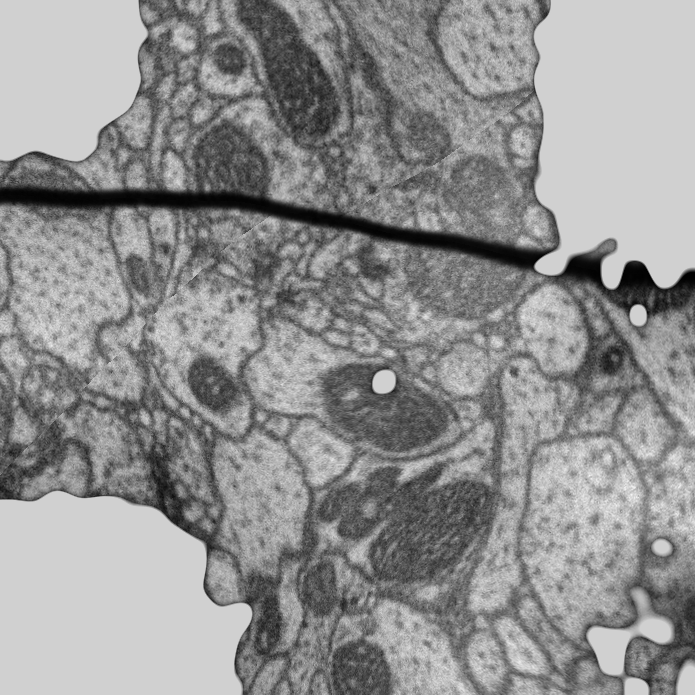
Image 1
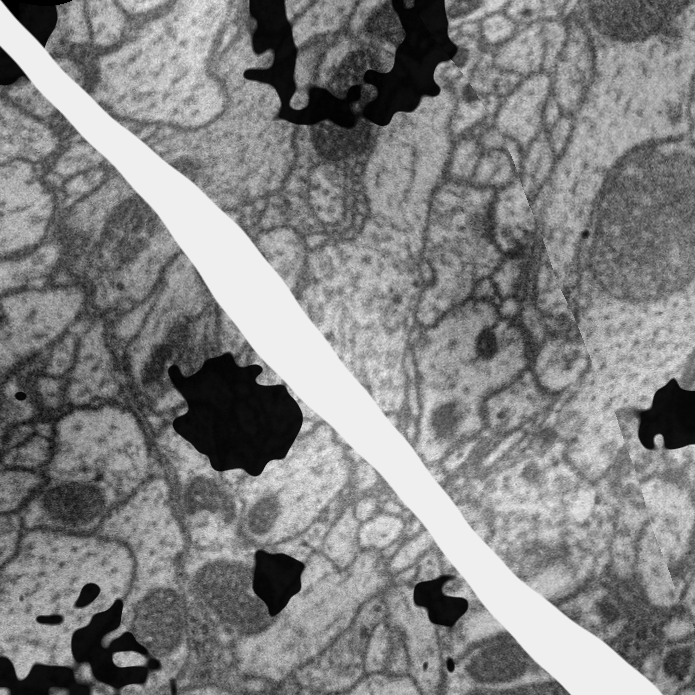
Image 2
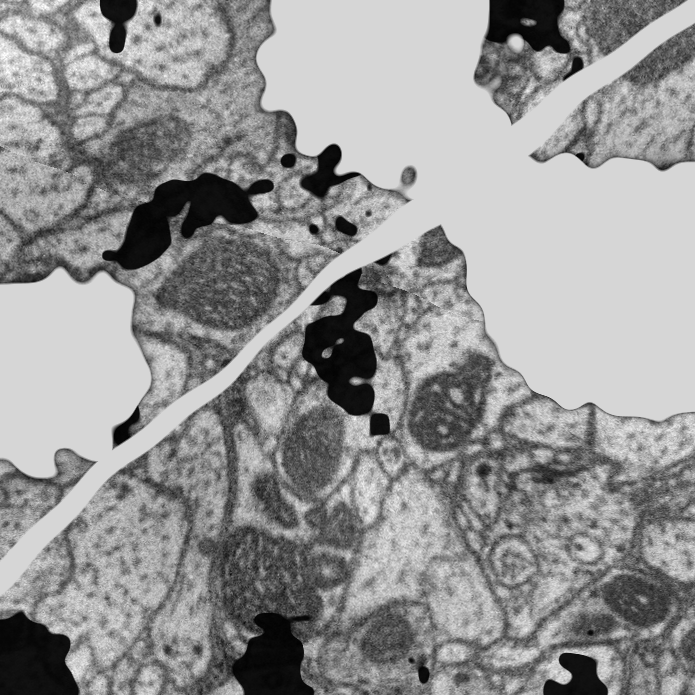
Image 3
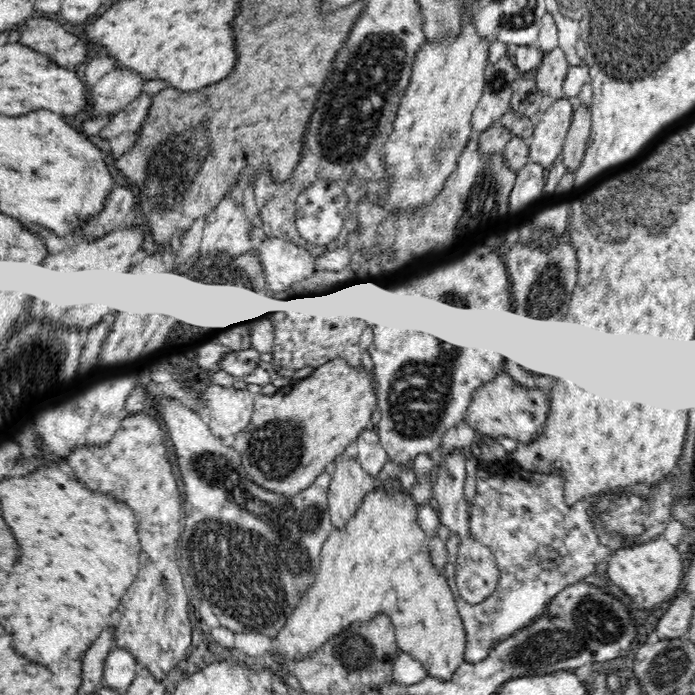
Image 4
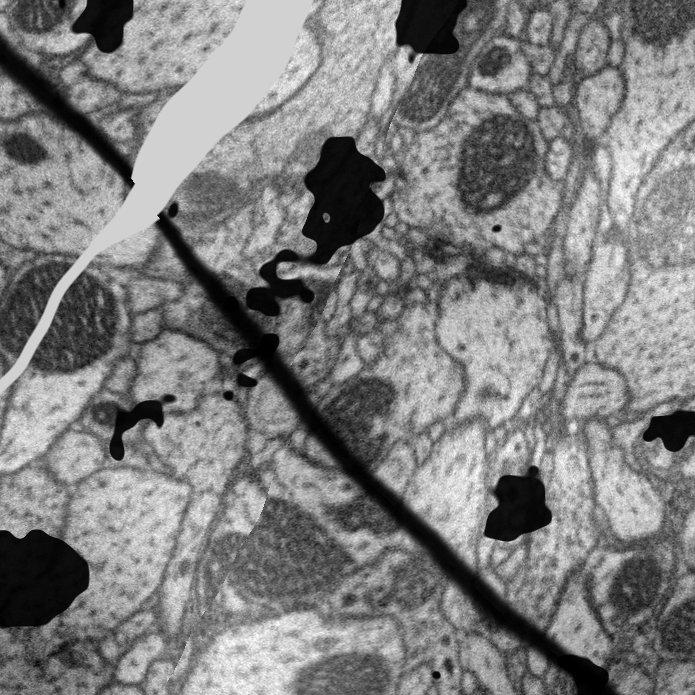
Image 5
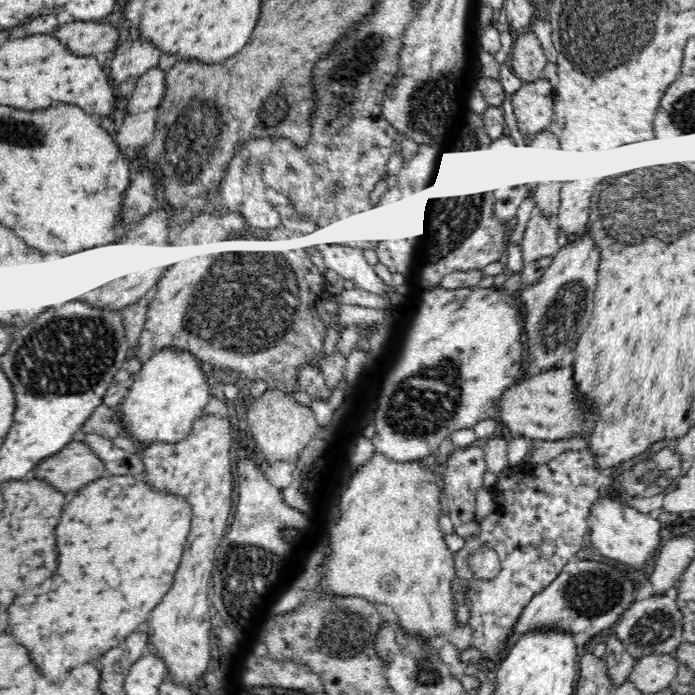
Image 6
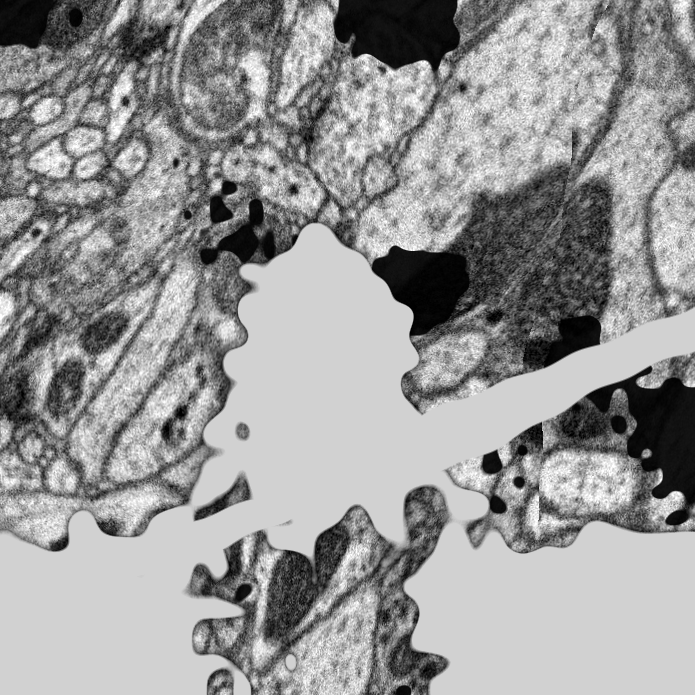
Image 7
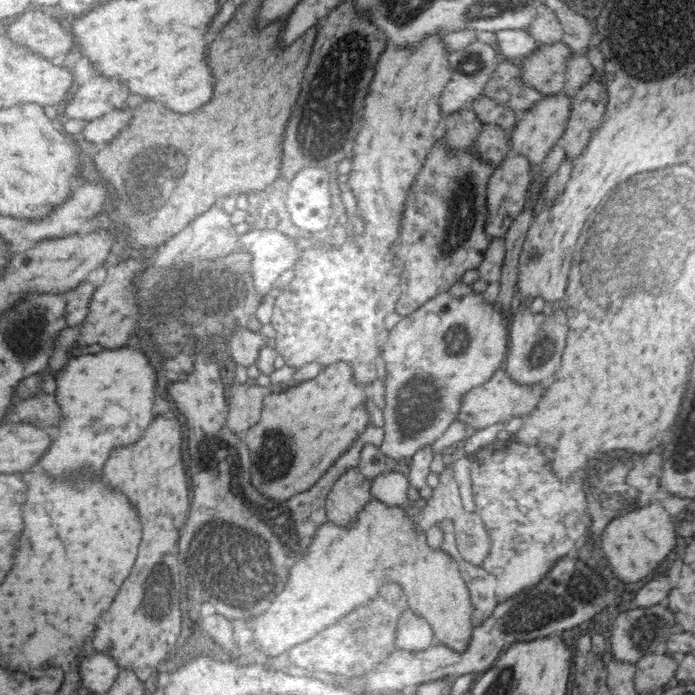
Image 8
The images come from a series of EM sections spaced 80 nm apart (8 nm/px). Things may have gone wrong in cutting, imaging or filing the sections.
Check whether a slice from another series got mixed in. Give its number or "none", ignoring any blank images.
7

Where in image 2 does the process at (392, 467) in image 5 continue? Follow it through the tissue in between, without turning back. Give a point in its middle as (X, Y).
(340, 547)

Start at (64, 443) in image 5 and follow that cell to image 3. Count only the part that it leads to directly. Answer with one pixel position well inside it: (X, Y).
(64, 461)

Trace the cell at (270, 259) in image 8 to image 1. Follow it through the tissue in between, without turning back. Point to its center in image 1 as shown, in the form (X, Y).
(350, 240)

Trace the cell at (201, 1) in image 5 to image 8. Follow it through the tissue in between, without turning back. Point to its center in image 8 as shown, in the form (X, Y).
(157, 48)

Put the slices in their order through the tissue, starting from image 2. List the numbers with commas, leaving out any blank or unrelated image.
2, 8, 4, 3, 6, 1, 5

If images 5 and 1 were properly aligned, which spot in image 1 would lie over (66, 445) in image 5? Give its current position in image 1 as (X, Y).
(643, 403)

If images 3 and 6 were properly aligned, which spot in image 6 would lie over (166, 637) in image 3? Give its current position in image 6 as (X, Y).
(155, 640)

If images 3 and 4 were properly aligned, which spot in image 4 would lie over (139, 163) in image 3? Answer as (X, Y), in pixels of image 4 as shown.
(179, 174)

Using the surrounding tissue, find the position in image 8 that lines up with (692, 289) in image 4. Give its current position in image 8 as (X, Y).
(685, 346)

